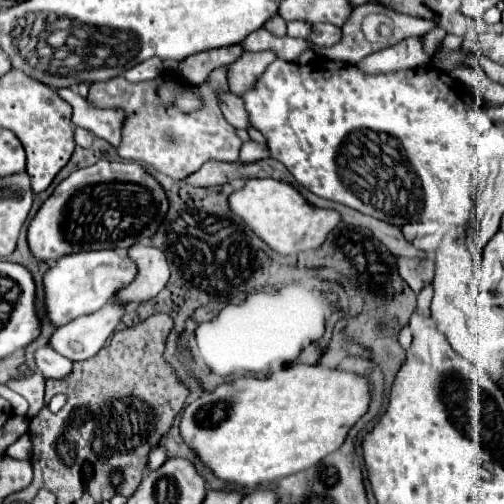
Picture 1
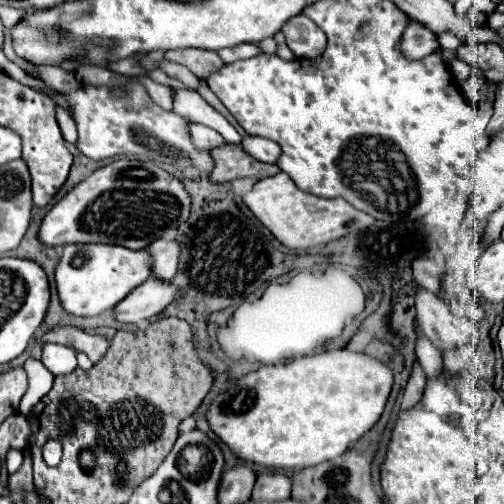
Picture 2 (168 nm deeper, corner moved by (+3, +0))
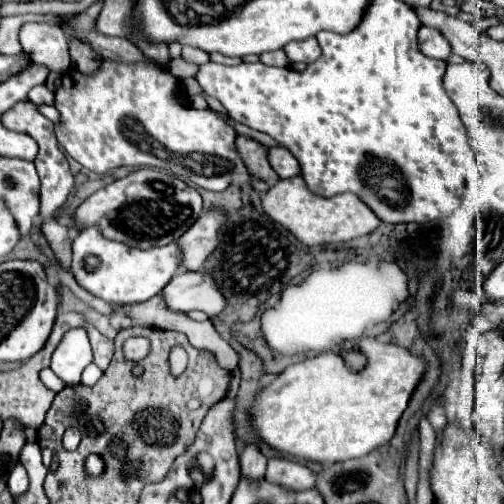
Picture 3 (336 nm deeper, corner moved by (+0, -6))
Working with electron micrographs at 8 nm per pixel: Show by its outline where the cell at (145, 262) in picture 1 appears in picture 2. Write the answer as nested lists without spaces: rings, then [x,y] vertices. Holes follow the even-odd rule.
[[[156,240],[148,248],[148,254],[152,254],[152,276],[172,280],[178,266],[178,242],[174,240]]]

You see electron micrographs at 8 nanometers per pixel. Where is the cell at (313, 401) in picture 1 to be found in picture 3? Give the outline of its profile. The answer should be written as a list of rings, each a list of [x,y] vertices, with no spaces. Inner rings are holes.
[[[361,338],[361,352],[367,356],[367,366],[359,372],[349,370],[343,358],[333,352],[323,352],[285,368],[271,386],[263,388],[251,408],[251,426],[257,430],[261,440],[283,454],[321,464],[361,458],[367,452],[389,444],[401,414],[425,374],[427,362],[409,348],[403,348],[391,340],[381,342],[377,338]]]

